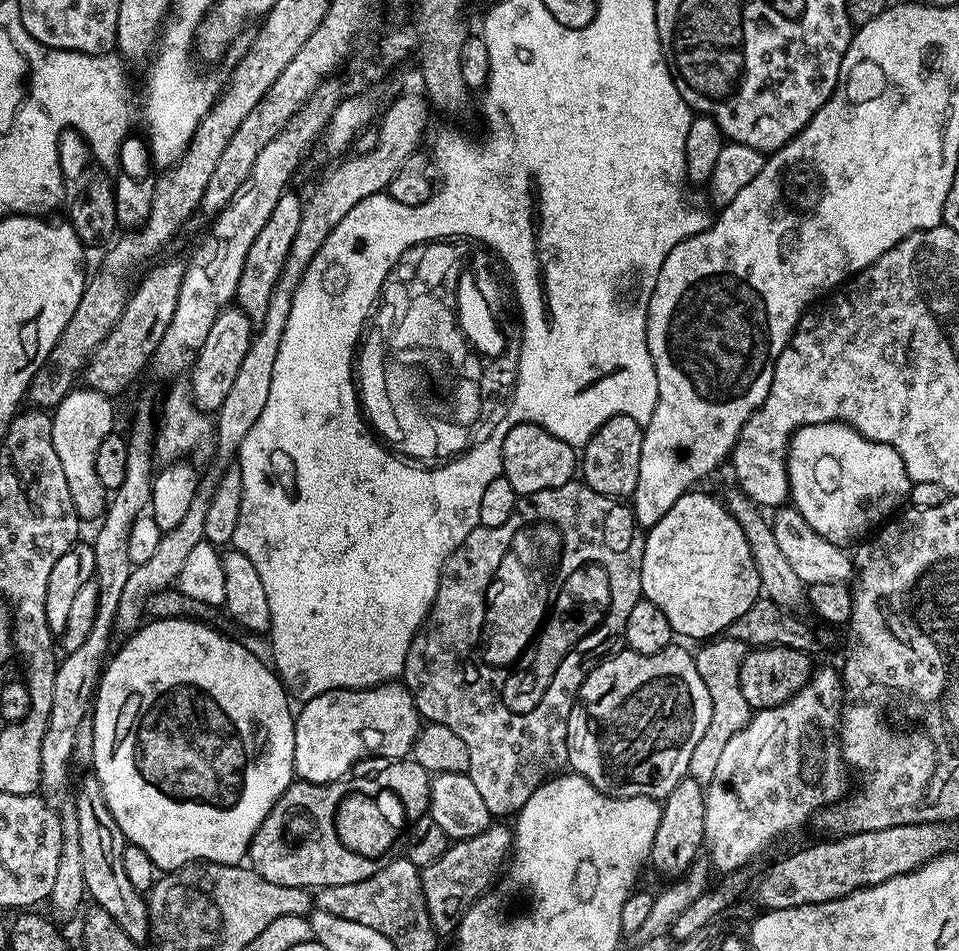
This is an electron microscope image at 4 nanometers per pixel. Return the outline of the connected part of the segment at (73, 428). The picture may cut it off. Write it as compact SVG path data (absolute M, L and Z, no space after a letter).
M76 386L51 413L54 450L58 450L62 470L66 473L66 486L70 486L70 498L84 522L103 517L106 507L106 489L102 482L98 482L98 469L94 462L98 459L102 438L114 431L112 404L113 401L100 392L87 386Z

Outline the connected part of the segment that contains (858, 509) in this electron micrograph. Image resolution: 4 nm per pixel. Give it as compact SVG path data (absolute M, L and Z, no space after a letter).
M839 420L797 428L788 443L788 491L791 503L802 514L802 518L806 518L806 522L810 522L810 526L822 534L822 538L841 546L867 537L877 525L887 521L897 511L895 508L903 500L905 503L909 499L913 483L906 474L902 454L898 454L894 446L867 440L857 428L841 424Z

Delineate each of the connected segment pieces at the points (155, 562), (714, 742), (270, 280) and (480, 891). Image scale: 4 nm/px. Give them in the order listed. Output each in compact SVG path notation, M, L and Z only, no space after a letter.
M204 490L197 491L194 502L190 502L190 510L186 510L182 522L178 522L178 526L167 529L161 535L158 550L154 550L154 555L149 560L133 567L130 578L126 578L126 587L122 589L122 602L118 602L118 610L116 611L115 627L119 631L121 629L124 634L135 632L137 628L141 627L142 621L145 619L147 600L156 591L173 587L179 581L182 566L186 566L186 557L190 554L190 550L194 550L194 546L198 546L198 542L206 539L204 531L206 530L206 510L209 499L207 491L205 493Z
M727 634L709 639L697 648L700 649L695 649L694 655L698 674L702 674L702 682L706 682L706 690L710 690L712 709L710 710L710 726L706 726L706 734L702 734L698 746L694 746L694 754L690 754L688 776L707 786L714 778L714 770L718 767L722 750L728 745L730 738L734 738L734 734L738 734L748 725L748 721L754 715L754 709L749 706L745 695L742 694L742 682L740 681L742 662L750 648L749 645Z
M289 190L282 194L282 198L278 198L278 206L274 206L266 226L258 230L258 238L254 238L254 242L250 245L250 254L246 254L246 262L242 266L242 278L238 278L235 303L254 322L263 322L266 318L266 309L270 307L270 296L274 294L274 286L290 254L294 234L298 234L298 226L302 222L304 200L296 197L294 192Z
M494 822L482 834L474 834L474 838L449 843L446 854L438 862L430 862L420 869L426 910L437 934L455 933L468 907L491 889L488 887L499 878L503 868L505 871L512 854L513 829L504 824L507 823Z

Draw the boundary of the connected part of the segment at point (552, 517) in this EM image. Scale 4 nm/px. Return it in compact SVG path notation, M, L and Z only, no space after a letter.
M569 482L517 499L514 514L510 514L510 518L506 518L502 526L476 527L445 562L432 609L428 611L424 625L410 642L402 680L425 721L450 726L450 730L454 730L454 734L458 734L462 742L466 742L466 750L470 750L468 776L485 800L486 810L490 810L493 818L515 817L522 806L526 806L526 798L530 798L530 794L534 794L540 784L551 780L567 765L568 719L572 705L576 703L576 694L588 673L601 660L617 651L626 630L626 618L630 618L630 610L634 610L634 606L642 598L640 575L644 538L645 533L636 523L636 516L627 503L598 494L589 484Z

